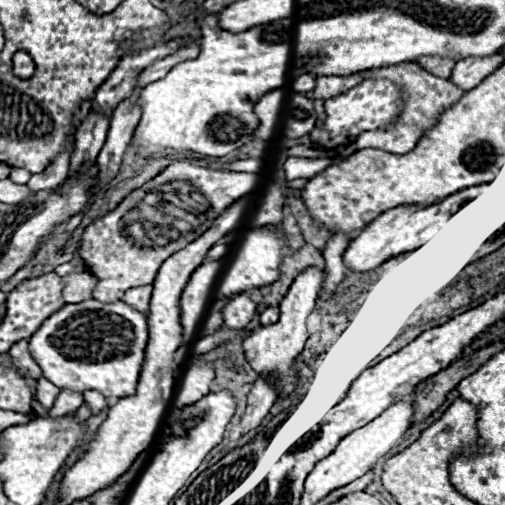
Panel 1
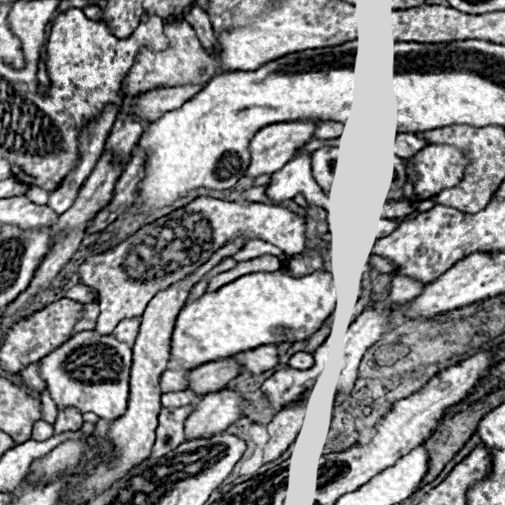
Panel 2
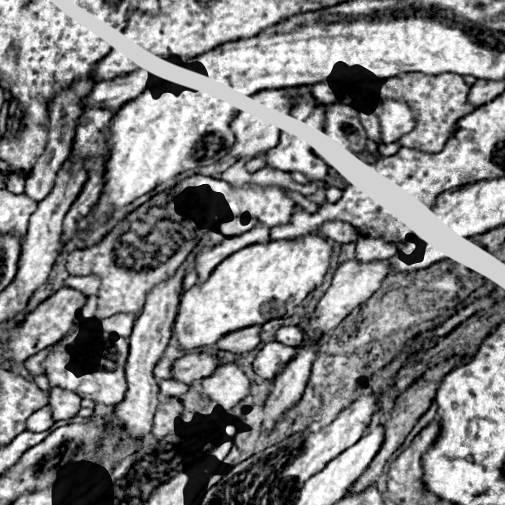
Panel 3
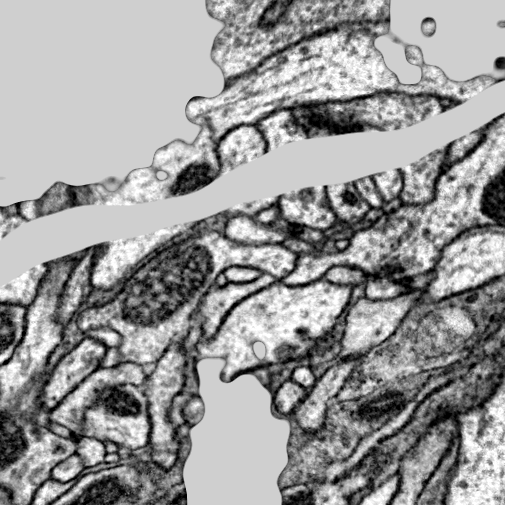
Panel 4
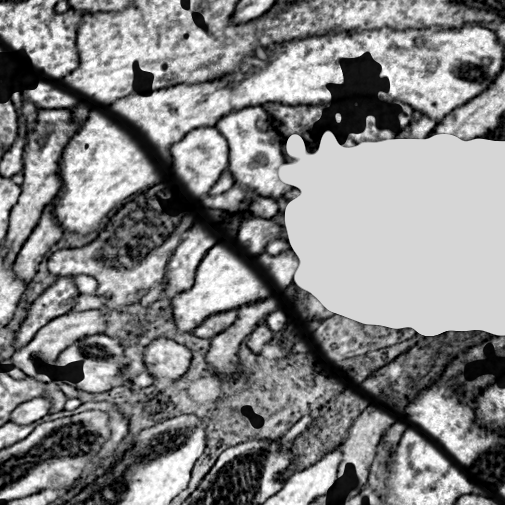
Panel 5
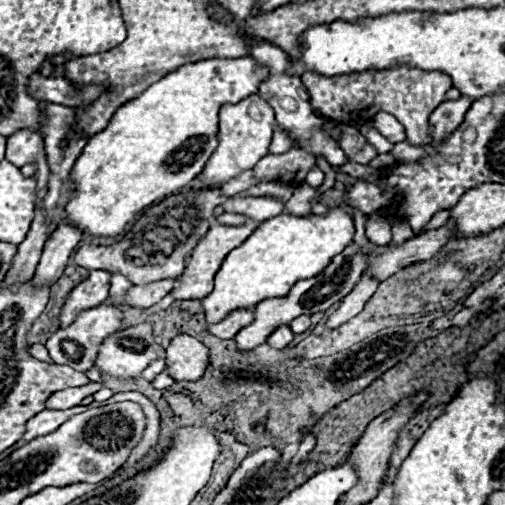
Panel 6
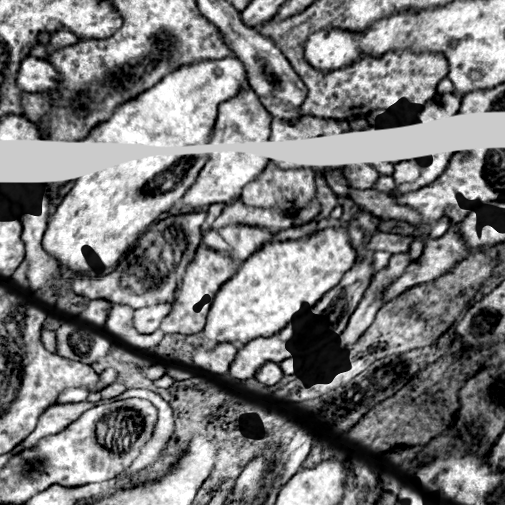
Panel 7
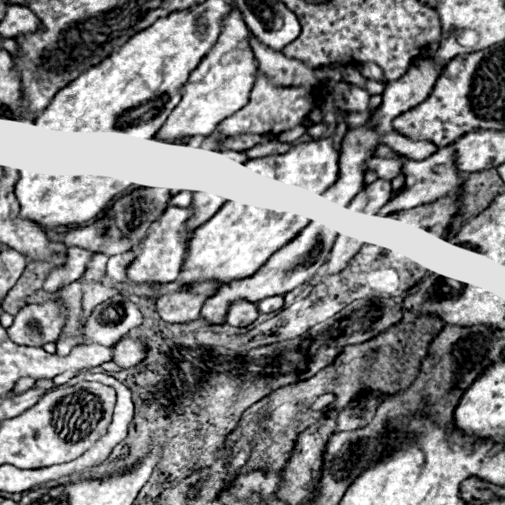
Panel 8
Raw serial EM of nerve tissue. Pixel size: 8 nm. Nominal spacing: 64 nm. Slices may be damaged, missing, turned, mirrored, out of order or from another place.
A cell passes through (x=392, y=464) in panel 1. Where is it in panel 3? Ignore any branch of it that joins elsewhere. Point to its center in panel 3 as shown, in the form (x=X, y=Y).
(x=405, y=482)

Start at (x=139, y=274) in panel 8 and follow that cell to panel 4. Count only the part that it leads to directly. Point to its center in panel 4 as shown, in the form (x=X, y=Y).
(x=217, y=303)

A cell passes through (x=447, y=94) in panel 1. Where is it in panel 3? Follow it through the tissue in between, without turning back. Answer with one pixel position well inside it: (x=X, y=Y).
(x=439, y=100)

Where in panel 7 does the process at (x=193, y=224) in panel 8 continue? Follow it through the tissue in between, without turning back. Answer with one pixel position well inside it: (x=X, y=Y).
(x=244, y=241)

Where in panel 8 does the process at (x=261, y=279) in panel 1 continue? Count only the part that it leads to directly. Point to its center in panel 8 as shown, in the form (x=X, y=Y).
(x=237, y=242)

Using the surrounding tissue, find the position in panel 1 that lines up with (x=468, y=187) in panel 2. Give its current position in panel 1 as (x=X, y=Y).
(x=393, y=126)

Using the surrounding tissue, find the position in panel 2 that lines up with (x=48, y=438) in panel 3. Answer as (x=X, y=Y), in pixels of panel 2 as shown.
(x=55, y=445)

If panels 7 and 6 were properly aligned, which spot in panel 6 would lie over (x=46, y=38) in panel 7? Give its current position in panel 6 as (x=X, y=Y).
(x=52, y=52)

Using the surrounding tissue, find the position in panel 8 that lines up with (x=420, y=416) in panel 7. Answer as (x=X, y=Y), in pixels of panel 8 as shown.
(x=392, y=363)

